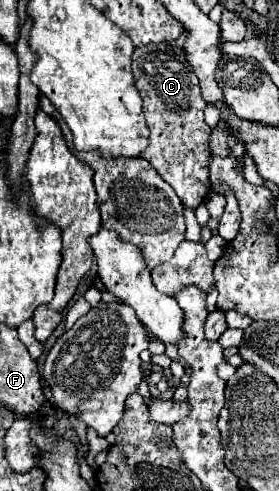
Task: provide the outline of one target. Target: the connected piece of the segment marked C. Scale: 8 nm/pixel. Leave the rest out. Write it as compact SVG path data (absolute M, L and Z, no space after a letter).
M147 44L143 48L135 48L133 52L133 76L135 86L143 98L143 112L149 128L149 146L143 152L143 158L163 176L163 180L177 192L183 208L195 210L205 196L209 194L209 136L211 128L205 124L205 100L201 96L199 80L191 70L191 64L183 54L175 54L171 44Z

